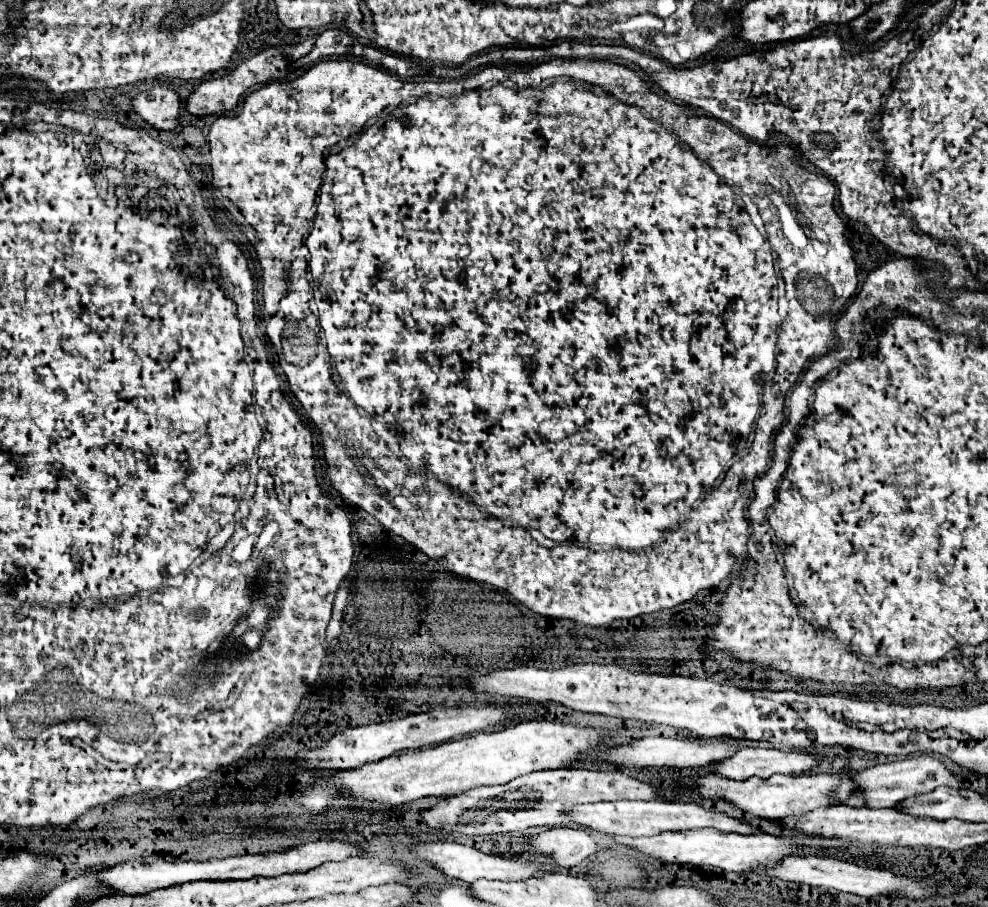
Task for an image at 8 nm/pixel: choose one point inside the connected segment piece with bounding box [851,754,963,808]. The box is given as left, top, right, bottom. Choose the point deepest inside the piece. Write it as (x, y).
(884, 785)

